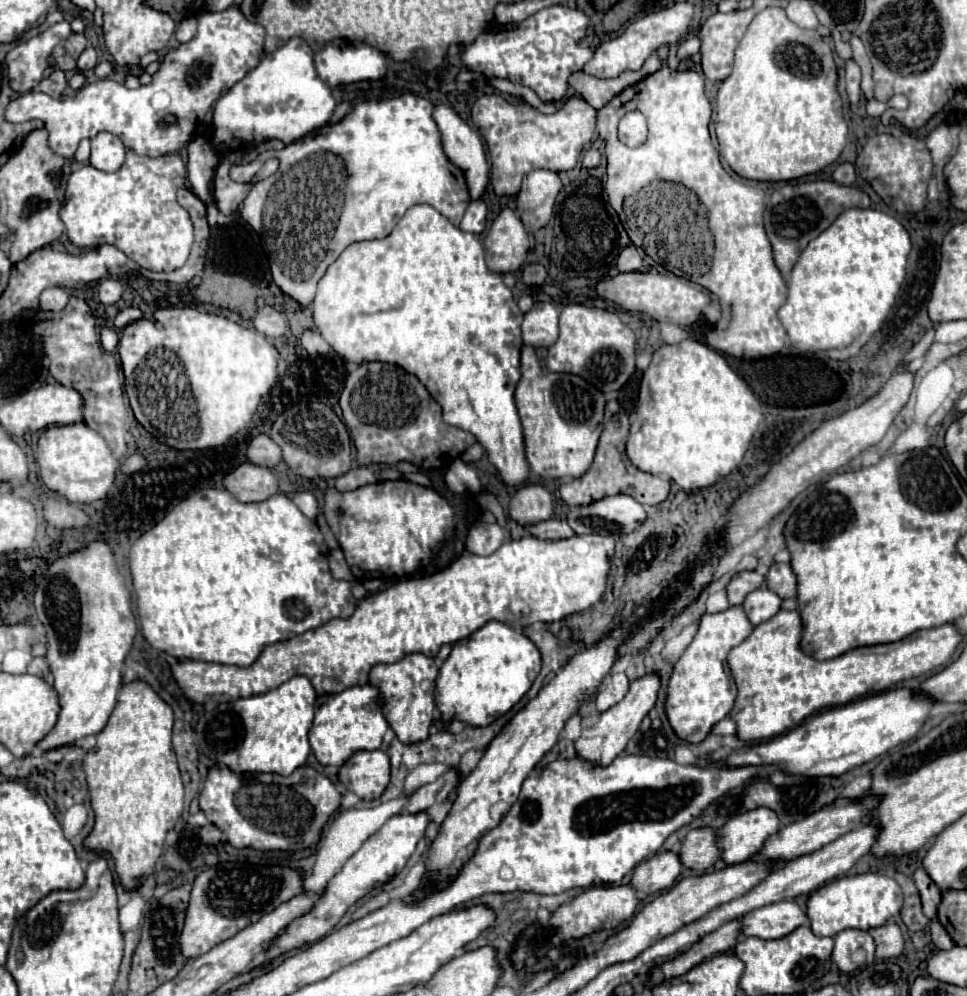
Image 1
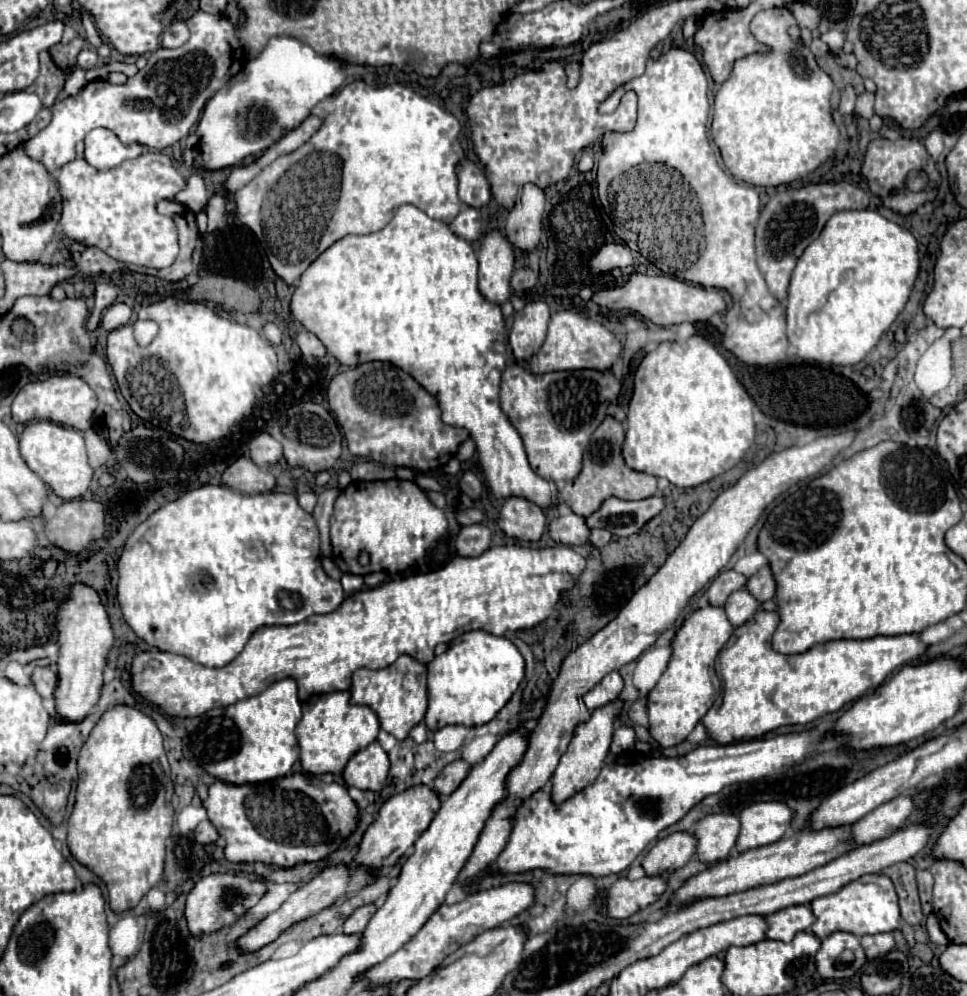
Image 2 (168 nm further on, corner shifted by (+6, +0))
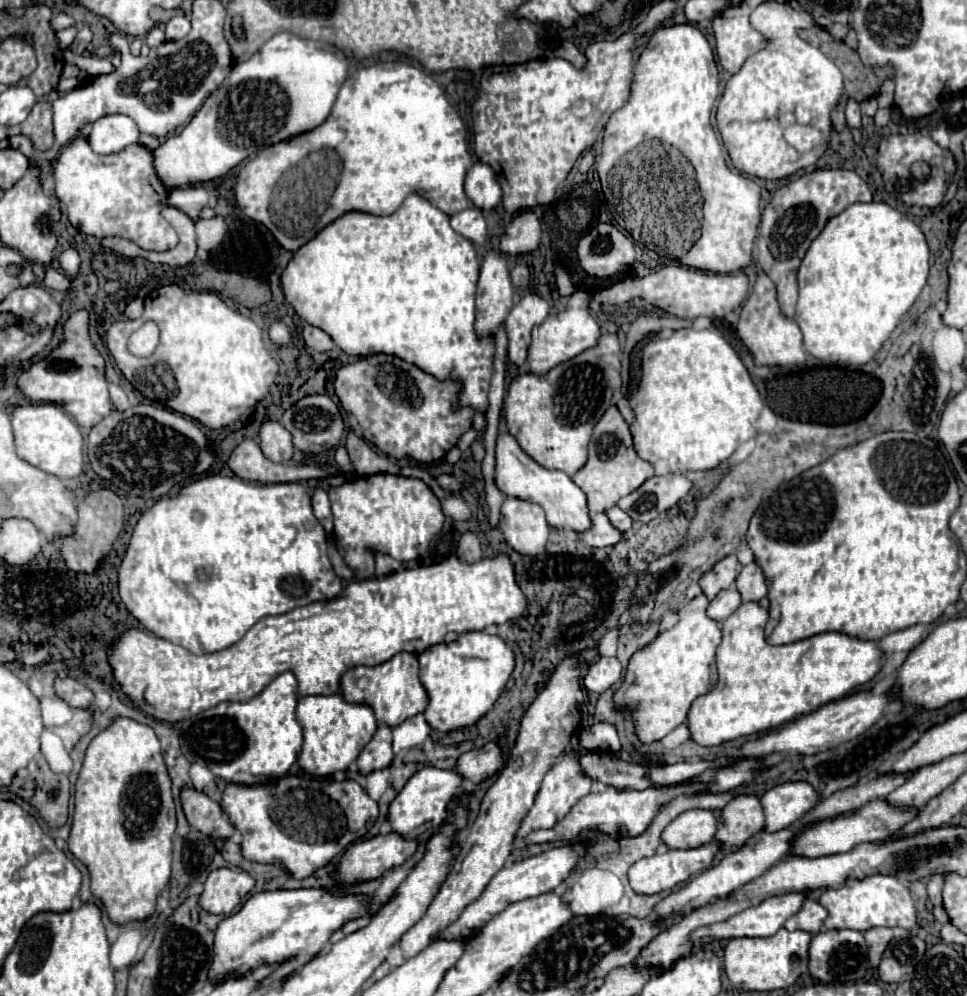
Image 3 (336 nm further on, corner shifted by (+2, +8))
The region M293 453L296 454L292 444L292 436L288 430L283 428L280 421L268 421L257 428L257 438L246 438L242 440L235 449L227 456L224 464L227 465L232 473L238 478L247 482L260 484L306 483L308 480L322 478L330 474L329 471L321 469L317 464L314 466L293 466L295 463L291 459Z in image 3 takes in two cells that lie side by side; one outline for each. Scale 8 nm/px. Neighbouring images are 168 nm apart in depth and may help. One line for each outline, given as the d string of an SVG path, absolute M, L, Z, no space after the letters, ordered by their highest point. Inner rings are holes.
M268 421L260 425L257 428L257 441L260 445L260 450L262 450L264 456L278 463L291 463L293 460L291 456L293 453L296 454L294 446L292 444L292 436L288 430L283 428L280 421Z
M257 438L242 440L226 458L224 464L238 478L247 482L260 484L306 483L308 480L322 478L330 474L321 469L317 464L314 466L293 466L295 463L278 463L266 458L260 450Z

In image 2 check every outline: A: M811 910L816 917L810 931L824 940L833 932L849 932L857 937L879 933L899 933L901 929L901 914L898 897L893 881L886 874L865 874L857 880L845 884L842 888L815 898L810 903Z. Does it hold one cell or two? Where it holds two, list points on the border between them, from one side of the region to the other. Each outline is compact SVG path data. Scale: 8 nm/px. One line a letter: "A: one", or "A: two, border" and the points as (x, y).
A: one

